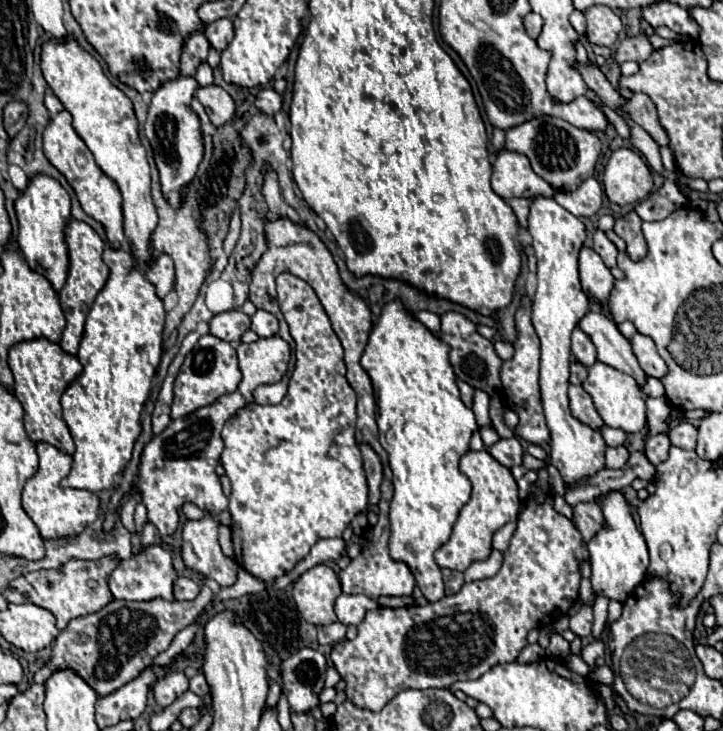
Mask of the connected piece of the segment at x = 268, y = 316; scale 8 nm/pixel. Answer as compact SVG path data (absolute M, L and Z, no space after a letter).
M262 309L256 311L256 315L252 317L252 327L250 327L258 337L270 337L278 333L278 321L272 313L266 313Z

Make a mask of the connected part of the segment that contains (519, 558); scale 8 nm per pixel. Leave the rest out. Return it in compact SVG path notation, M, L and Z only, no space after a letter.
M546 467L538 469L538 481L530 487L528 497L530 499L524 503L518 515L518 527L512 535L510 547L504 551L504 565L494 577L468 583L460 593L424 607L378 607L366 613L364 621L358 625L358 635L354 641L344 639L334 645L330 657L346 681L346 695L354 705L380 711L396 693L404 689L446 689L456 681L478 679L498 663L514 663L520 651L528 645L526 635L530 629L544 627L552 621L558 621L558 615L564 617L568 613L568 609L578 601L578 585L582 579L578 561L588 559L586 545L582 543L582 535L574 523L554 511L554 497Z

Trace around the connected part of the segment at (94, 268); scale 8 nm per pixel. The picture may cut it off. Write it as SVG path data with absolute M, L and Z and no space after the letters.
M70 219L66 225L66 245L68 245L68 257L70 257L70 269L68 269L68 279L64 289L58 293L60 297L60 305L66 317L66 329L62 333L60 339L60 347L64 353L68 355L76 355L82 335L84 335L84 321L86 315L90 313L90 307L98 295L98 291L104 287L104 283L108 281L110 269L106 267L106 263L102 261L102 253L104 253L104 241L98 237L98 233L82 223L82 221L74 221Z

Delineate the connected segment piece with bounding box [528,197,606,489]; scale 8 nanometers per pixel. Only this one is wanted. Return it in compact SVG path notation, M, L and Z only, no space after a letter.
M536 197L530 203L528 233L532 235L532 247L538 257L538 287L532 299L532 325L542 343L540 391L544 417L550 429L550 463L560 471L566 489L572 489L604 469L606 451L602 435L572 415L568 399L572 329L588 313L590 305L578 277L578 251L586 241L586 229L578 217L560 207L552 197Z

